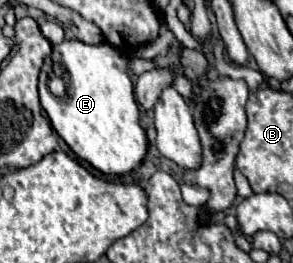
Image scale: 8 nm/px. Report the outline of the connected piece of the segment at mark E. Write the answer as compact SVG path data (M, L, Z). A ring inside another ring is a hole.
M73 38L53 44L53 52L39 72L39 98L51 126L79 158L87 160L103 174L131 172L141 164L147 150L147 136L139 126L139 108L127 64L129 58L109 42L93 46ZM53 76L63 78L63 96L55 96L49 90L49 80Z

